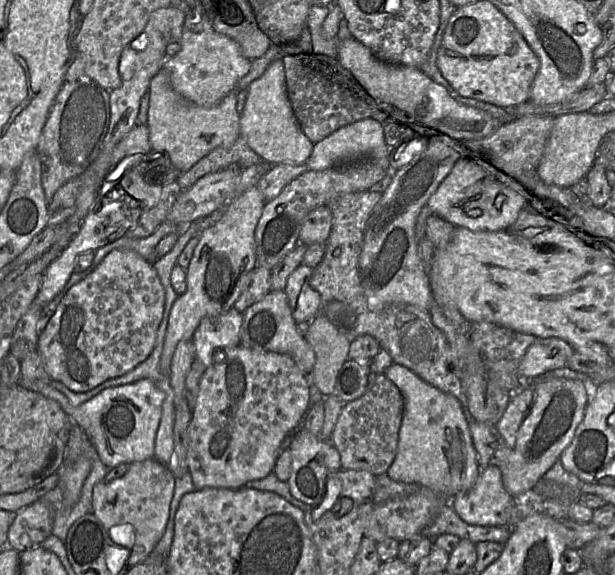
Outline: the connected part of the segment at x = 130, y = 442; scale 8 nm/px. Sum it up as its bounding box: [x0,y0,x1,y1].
[28,379,165,469]

